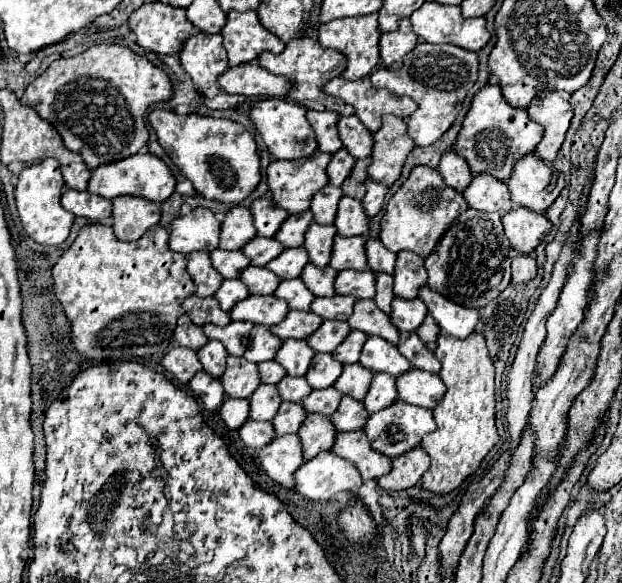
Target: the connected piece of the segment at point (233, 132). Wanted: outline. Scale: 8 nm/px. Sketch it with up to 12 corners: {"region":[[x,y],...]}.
{"region":[[153,110],[147,120],[207,200],[261,182],[243,124]]}

